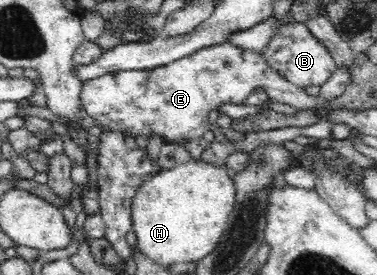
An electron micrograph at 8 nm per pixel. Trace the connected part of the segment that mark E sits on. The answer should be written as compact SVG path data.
M229 42L200 48L184 58L178 58L170 64L153 69L103 74L83 83L80 97L84 111L98 123L102 133L105 131L127 132L134 139L138 135L148 139L151 134L155 134L165 144L184 145L187 141L204 137L210 127L208 114L212 110L218 110L219 106L224 104L240 105L254 90L264 90L270 99L288 104L297 111L316 111L325 104L319 96L311 96L305 92L304 88L286 81L281 74L270 67L262 54L238 48Z

